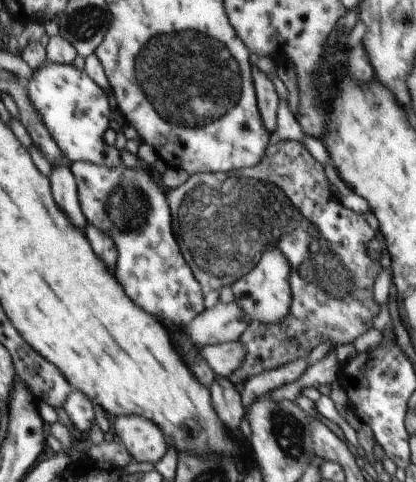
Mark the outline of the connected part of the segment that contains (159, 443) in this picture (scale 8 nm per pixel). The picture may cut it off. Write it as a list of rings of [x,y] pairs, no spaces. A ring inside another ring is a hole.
[[[132,415],[112,419],[111,431],[137,461],[158,463],[167,453],[166,437],[152,421]]]

